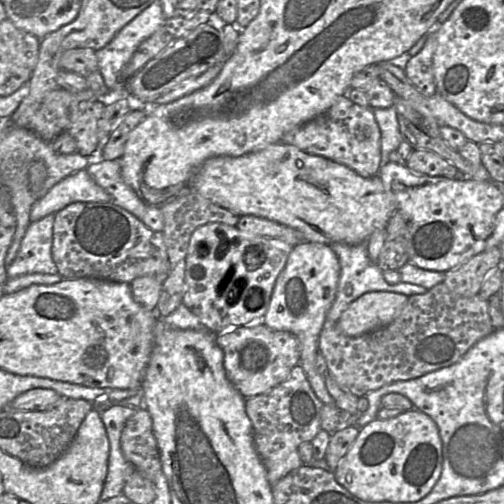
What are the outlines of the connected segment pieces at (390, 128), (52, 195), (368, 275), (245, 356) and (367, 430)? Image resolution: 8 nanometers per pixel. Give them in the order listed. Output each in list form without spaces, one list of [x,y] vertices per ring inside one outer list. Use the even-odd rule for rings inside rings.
[[[394,105],[389,108],[372,109],[381,131],[381,166],[388,163],[389,154],[396,151],[404,140]]]
[[[86,169],[79,170],[55,184],[33,205],[31,222],[56,214],[74,202],[113,202],[111,195],[95,183]]]
[[[342,242],[328,244],[331,246],[340,262],[340,278],[337,287],[335,300],[327,314],[326,321],[338,322],[346,308],[361,295],[371,291],[388,291],[407,295],[424,294],[427,289],[413,283],[400,282],[397,284],[388,283],[383,276],[383,271],[378,267],[377,262],[371,260],[367,251],[366,243],[350,245]]]
[[[263,323],[216,333],[215,340],[223,351],[228,379],[246,399],[267,393],[284,382],[300,361],[297,337],[290,332],[272,330]]]
[[[412,409],[388,420],[377,418],[362,427],[334,475],[341,486],[366,502],[416,502],[424,498],[439,480],[442,462],[442,440],[437,424],[424,412]]]

